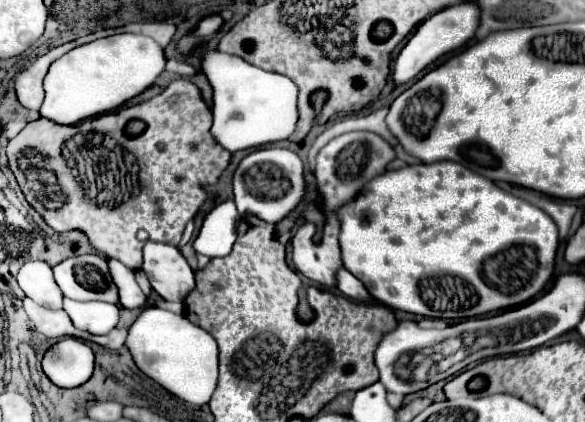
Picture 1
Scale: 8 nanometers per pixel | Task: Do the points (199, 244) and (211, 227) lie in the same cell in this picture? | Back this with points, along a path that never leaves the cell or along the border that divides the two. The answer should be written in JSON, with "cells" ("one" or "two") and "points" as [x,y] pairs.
{"cells":"one","points":[[208,236]]}

